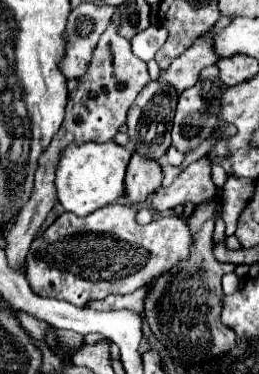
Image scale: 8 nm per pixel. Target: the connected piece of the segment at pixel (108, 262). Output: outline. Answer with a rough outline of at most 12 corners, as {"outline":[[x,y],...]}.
{"outline":[[132,205],[62,213],[32,291],[84,307],[186,261],[186,221]]}

